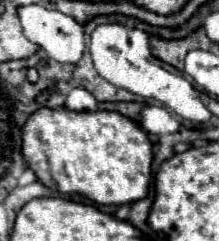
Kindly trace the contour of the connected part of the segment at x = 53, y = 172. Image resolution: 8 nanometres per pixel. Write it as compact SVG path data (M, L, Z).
M41 107L21 127L21 153L33 169L39 183L49 189L57 189L65 195L81 195L97 205L125 205L139 201L147 195L151 183L151 141L147 133L139 129L131 119L115 111L69 111Z

